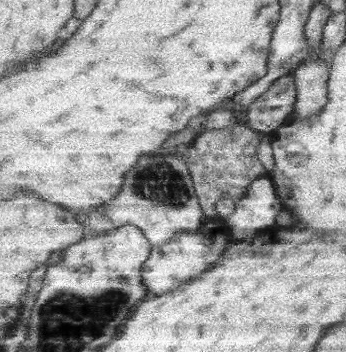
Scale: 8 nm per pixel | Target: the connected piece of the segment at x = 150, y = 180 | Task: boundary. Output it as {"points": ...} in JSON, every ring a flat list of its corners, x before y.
{"points":[[169,152,167,156,143,156,125,180,125,188,121,188,119,196,109,200,104,208,114,227,124,227,128,224,137,226,150,241,152,246,164,245,177,236,177,232,195,231,207,222,207,216,202,204,192,172,183,158,177,158,177,153]]}

